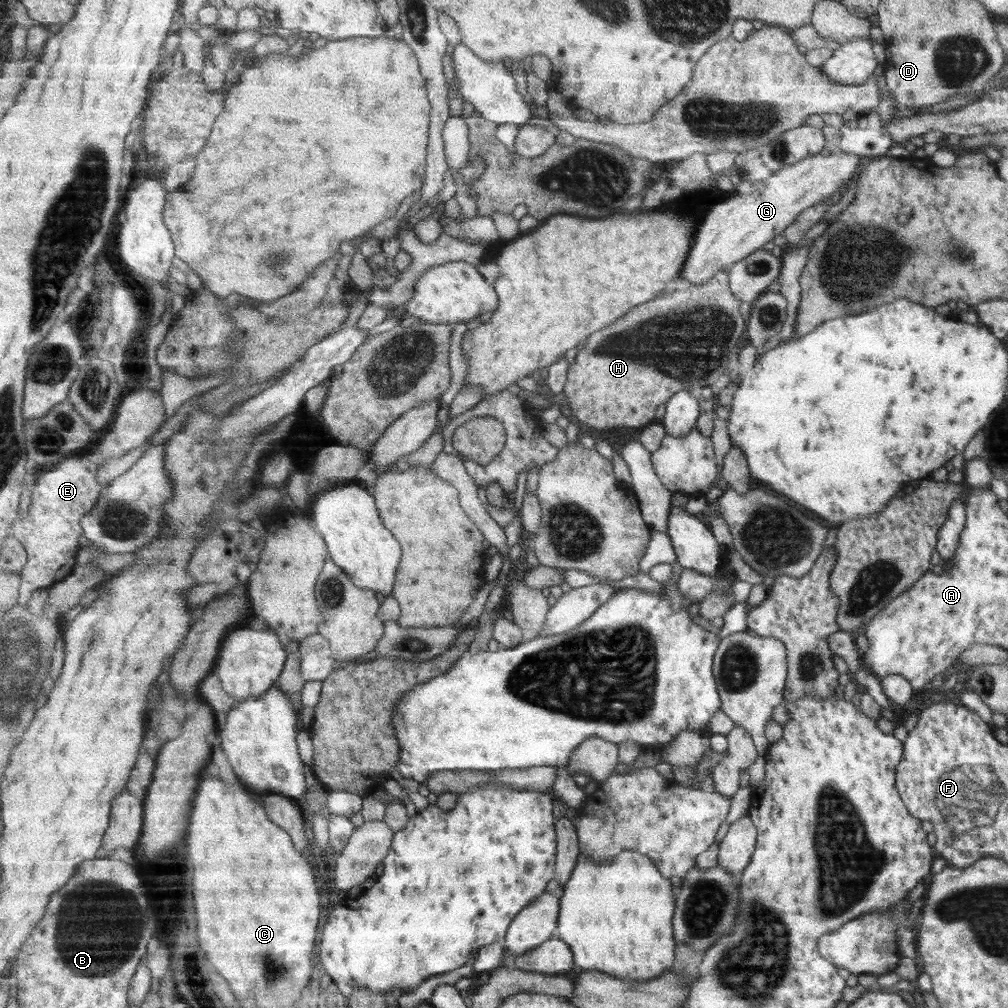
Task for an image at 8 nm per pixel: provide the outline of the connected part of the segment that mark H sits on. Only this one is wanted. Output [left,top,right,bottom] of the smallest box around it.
[563,270,743,431]

